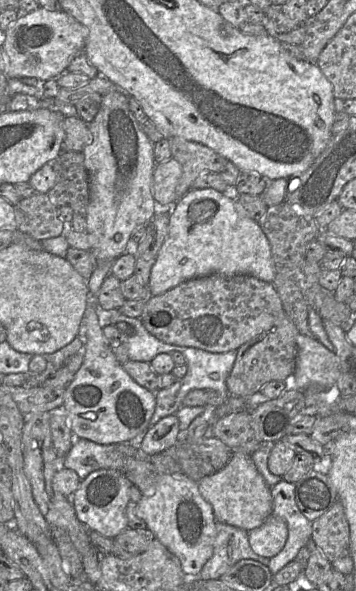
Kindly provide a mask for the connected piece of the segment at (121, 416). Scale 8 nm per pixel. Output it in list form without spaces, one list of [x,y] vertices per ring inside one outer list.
[[[90,293],[79,334],[85,340],[83,363],[65,387],[62,409],[71,431],[77,437],[100,445],[120,444],[146,432],[156,399],[155,393],[139,386],[117,361],[109,341],[103,335],[97,306],[97,295]]]

